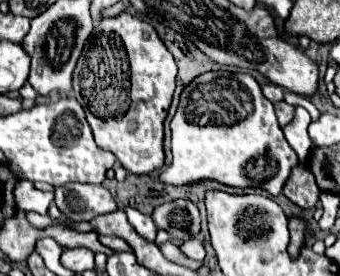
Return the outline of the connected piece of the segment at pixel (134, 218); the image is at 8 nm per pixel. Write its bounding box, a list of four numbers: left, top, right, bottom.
[125,207,155,241]

